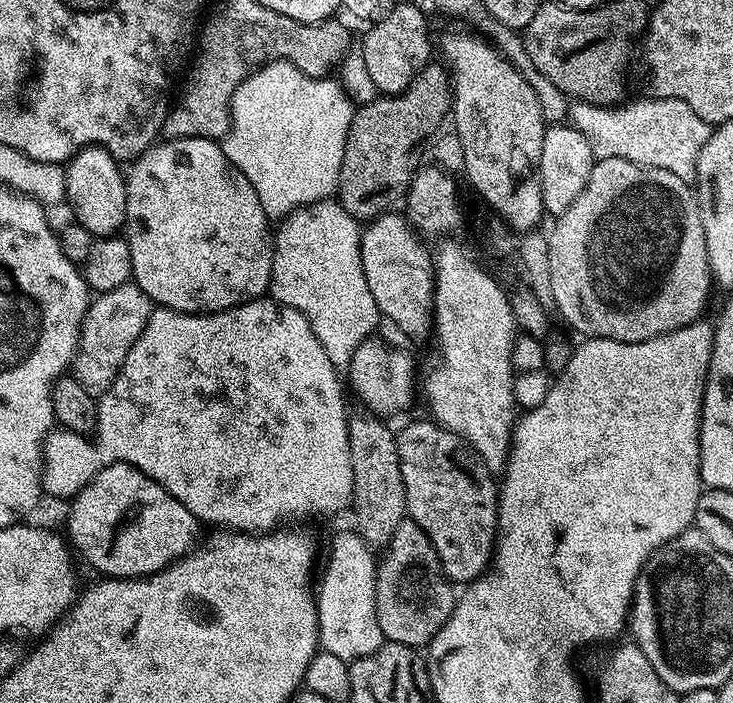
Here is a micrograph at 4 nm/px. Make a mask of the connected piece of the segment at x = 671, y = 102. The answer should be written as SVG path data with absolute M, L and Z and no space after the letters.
M665 96L651 99L636 100L623 106L576 102L570 108L570 123L584 135L586 142L590 142L596 160L626 158L635 164L670 170L670 174L678 174L678 178L695 181L696 160L702 146L706 146L712 136L713 125L698 118L686 102Z

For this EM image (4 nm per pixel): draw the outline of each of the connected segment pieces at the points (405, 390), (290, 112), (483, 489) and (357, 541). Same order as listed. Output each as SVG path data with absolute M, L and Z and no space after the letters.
M377 338L363 340L354 350L352 360L348 363L346 375L352 383L352 392L361 400L367 411L376 413L381 418L389 418L395 412L408 408L412 404L412 395L418 392L418 372L412 360L400 348L391 348Z
M272 60L258 71L251 72L238 90L234 90L230 111L232 124L222 140L224 153L232 167L242 170L246 182L254 186L259 208L268 215L269 221L279 222L294 210L329 199L337 191L346 134L354 111L354 103L339 79L302 74L302 70L290 62Z
M431 418L412 420L404 429L399 429L396 445L402 466L402 482L406 486L407 515L413 525L420 528L423 539L429 540L438 554L440 568L456 586L467 586L485 571L489 565L496 541L496 497L498 488L488 480L475 480L460 469L456 461L458 437L446 431Z
M354 530L340 532L333 538L332 545L328 548L328 557L324 560L324 569L321 572L319 569L318 579L314 584L319 647L349 662L364 658L366 654L374 654L374 650L386 643L382 626L378 626L378 560L372 555L373 549Z

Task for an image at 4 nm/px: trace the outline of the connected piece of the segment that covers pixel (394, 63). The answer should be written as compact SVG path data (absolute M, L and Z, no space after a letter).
M416 4L392 6L372 25L373 28L364 36L362 53L377 93L395 94L406 90L408 83L434 56L434 40L428 37L428 20L423 10Z

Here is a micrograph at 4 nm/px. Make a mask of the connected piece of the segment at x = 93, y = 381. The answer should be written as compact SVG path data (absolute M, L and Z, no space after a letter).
M133 280L123 283L117 289L99 293L89 303L72 363L72 375L88 394L98 398L113 384L126 354L141 336L153 307L151 298Z

